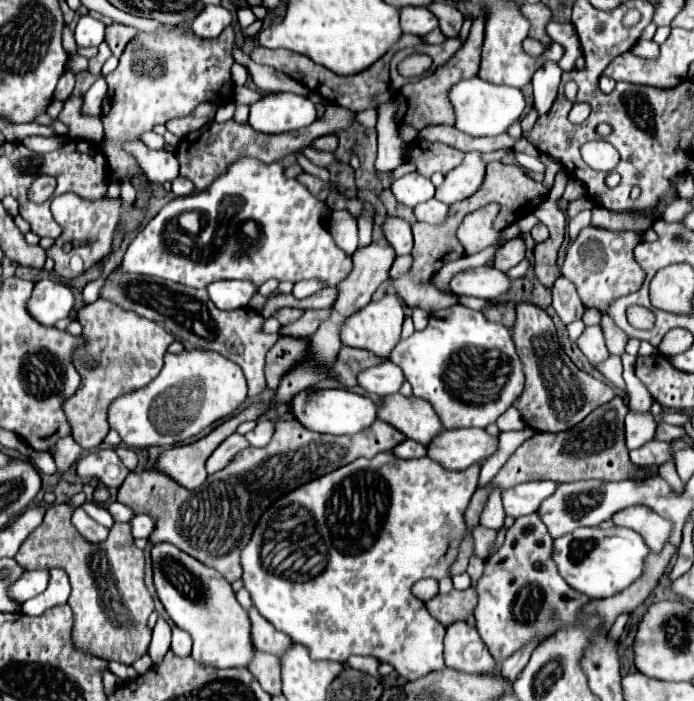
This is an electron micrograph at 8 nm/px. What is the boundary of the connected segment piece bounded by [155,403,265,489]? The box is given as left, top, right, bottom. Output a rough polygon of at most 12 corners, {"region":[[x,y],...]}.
{"region":[[263,403],[215,427],[203,439],[163,451],[155,467],[187,489],[207,479],[205,461],[235,433],[259,419]]}

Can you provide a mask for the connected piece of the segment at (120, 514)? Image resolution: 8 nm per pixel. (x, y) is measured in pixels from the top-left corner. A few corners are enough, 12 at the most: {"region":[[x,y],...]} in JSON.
{"region":[[119,501],[109,503],[107,509],[115,521],[131,521],[133,509]]}

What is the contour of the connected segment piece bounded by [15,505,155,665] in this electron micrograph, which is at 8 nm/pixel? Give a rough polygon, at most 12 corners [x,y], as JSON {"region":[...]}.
{"region":[[51,505],[15,559],[65,569],[73,645],[133,665],[155,609],[129,523]]}

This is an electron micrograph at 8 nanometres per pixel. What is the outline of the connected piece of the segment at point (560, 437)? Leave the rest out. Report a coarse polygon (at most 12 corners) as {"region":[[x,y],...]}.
{"region":[[621,397],[565,433],[535,433],[473,493],[493,487],[629,479]]}

